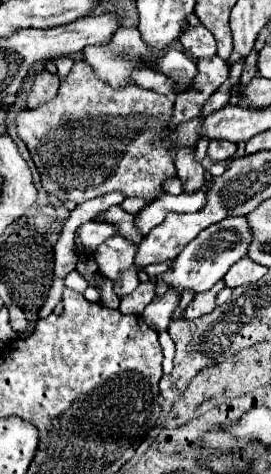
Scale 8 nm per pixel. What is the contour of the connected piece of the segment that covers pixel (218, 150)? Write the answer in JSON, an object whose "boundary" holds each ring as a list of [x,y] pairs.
{"boundary":[[[211,139],[207,155],[211,161],[227,161],[235,155],[235,151],[237,151],[235,143],[225,141],[225,139]]]}

